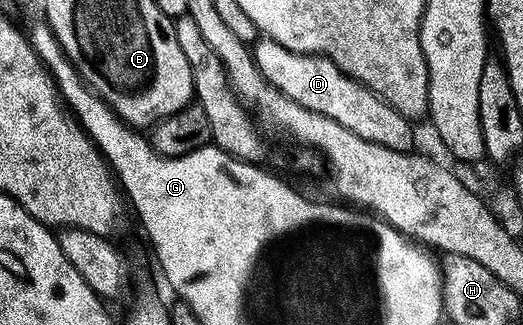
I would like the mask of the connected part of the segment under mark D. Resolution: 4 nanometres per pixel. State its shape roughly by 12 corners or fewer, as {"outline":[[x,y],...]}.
{"outline":[[267,38],[251,55],[286,98],[390,150],[410,120],[332,60]]}

